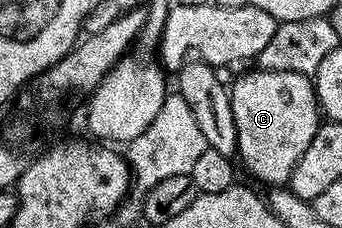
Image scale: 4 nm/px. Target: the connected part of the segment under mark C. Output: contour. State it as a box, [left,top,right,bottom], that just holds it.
[229,69,321,185]

